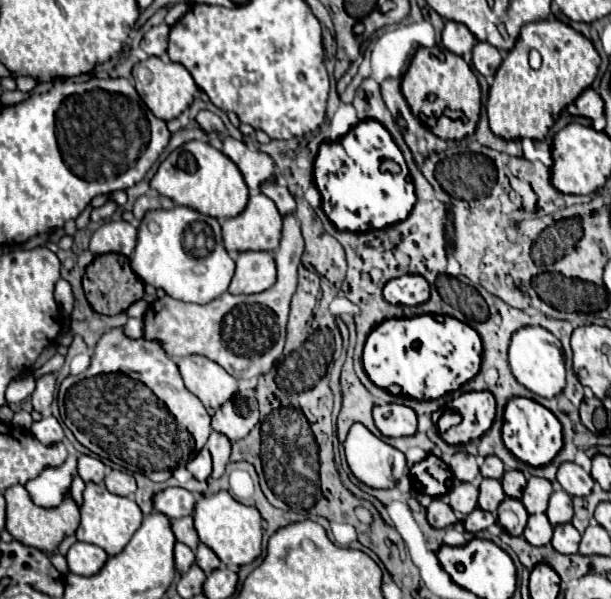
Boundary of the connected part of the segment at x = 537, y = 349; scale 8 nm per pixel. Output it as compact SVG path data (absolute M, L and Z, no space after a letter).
M541 326L521 328L513 334L511 346L509 346L511 372L513 372L515 380L519 384L523 384L527 390L531 390L533 394L543 396L543 398L555 398L567 386L565 358L563 358L561 352L563 352L561 342L551 332L547 332L545 328L541 328Z

